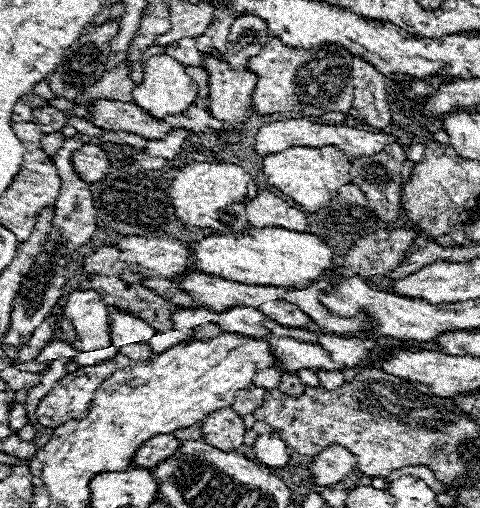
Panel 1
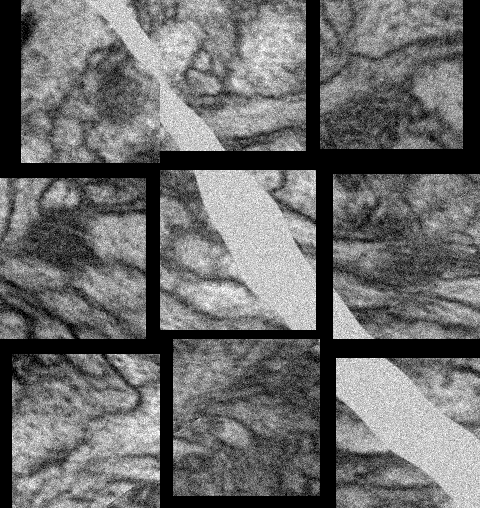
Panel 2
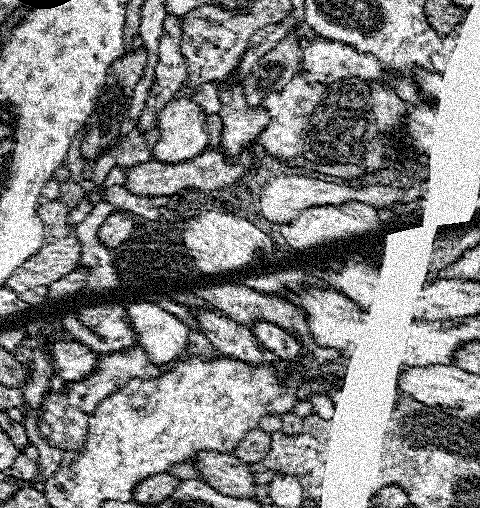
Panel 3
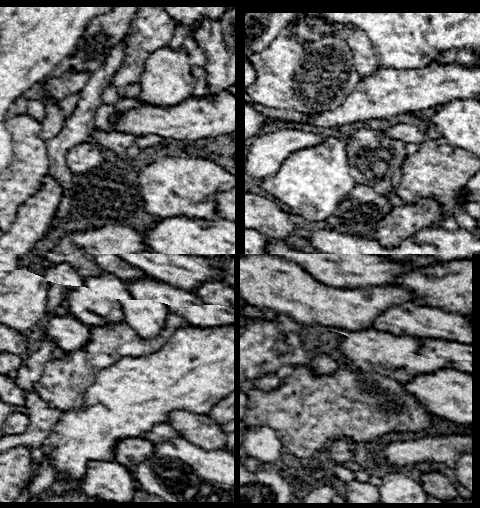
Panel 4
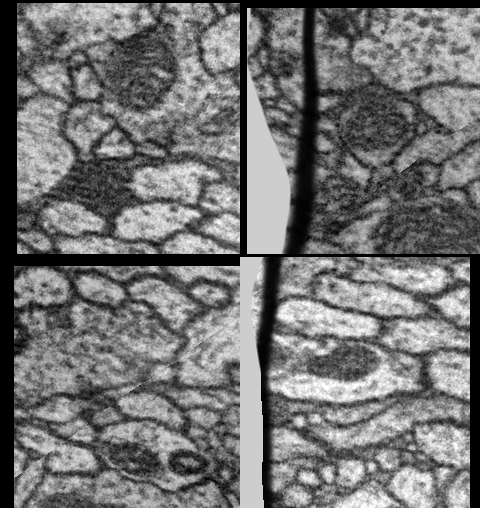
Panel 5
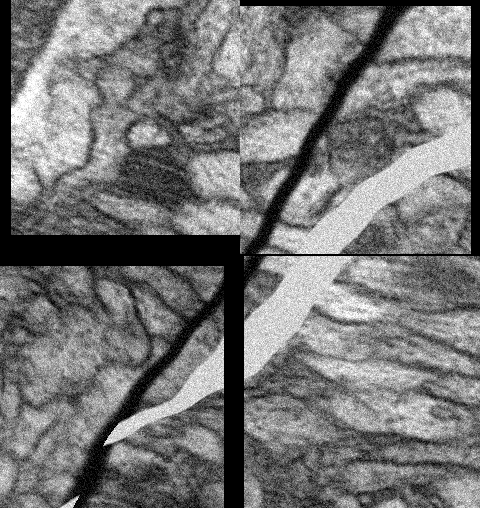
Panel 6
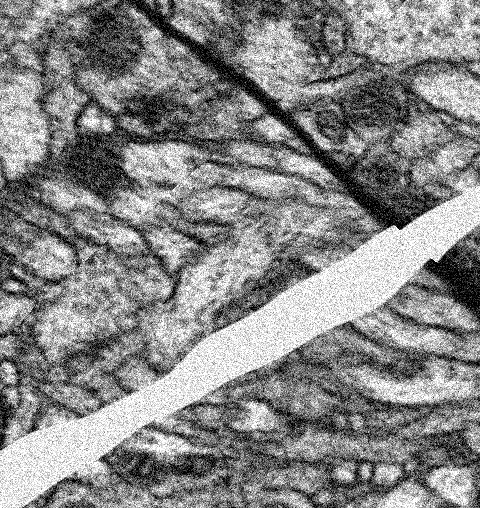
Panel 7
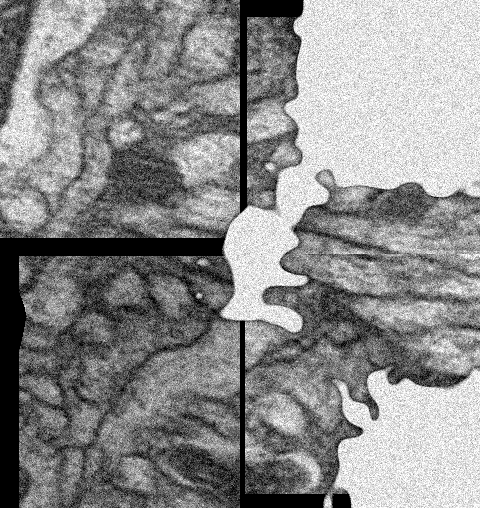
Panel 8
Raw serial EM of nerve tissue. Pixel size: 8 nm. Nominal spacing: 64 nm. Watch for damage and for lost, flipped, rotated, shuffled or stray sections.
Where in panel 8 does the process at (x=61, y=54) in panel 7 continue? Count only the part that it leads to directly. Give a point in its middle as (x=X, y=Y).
(x=90, y=85)

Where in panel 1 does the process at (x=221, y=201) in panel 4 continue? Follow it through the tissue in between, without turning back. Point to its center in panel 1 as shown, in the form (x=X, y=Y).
(x=265, y=210)

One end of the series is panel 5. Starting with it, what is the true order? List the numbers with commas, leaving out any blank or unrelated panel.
5, 7, 2, 6, 8, 4, 3, 1

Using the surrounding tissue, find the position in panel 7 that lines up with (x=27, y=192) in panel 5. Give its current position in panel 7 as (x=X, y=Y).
(x=14, y=161)

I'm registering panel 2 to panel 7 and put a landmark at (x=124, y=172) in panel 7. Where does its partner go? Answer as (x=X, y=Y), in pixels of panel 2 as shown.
(x=83, y=241)

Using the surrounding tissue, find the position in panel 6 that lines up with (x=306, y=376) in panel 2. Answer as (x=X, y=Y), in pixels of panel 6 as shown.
(x=306, y=386)

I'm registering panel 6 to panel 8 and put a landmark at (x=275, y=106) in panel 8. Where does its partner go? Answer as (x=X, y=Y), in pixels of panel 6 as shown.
(x=270, y=126)

